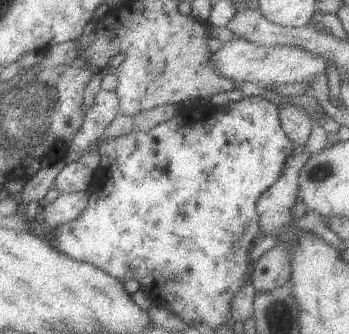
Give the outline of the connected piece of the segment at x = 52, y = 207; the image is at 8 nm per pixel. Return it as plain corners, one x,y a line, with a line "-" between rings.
63,192
51,204
44,204
42,209
48,223
55,229
79,220
90,205
90,193

